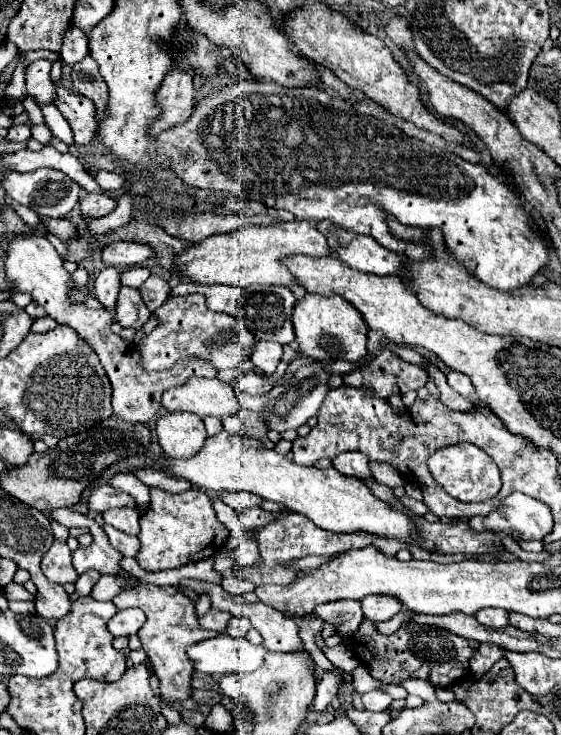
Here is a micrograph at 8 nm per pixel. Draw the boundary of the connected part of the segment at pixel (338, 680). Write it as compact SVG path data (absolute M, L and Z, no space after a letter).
M335 667L331 671L323 671L323 677L317 683L317 693L315 693L313 707L317 711L325 711L329 707L329 703L337 697L341 683L343 683L343 669Z

